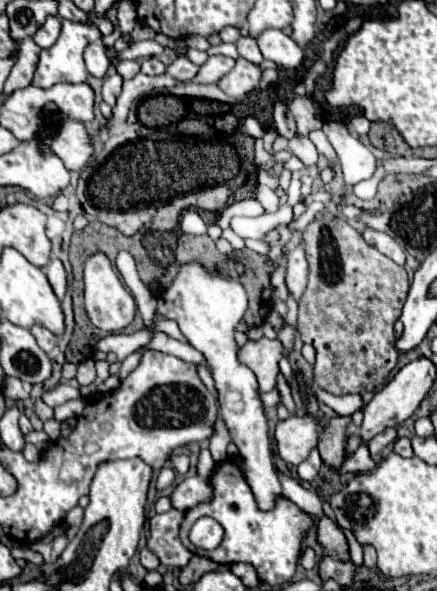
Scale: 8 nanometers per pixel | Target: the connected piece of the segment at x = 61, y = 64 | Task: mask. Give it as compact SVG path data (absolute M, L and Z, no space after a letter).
M62 20L62 32L60 32L60 38L56 40L56 44L48 50L42 50L40 54L40 62L38 62L38 68L36 68L36 76L34 76L34 86L40 86L40 88L50 88L58 82L72 82L72 84L80 84L80 82L86 82L88 78L88 70L84 66L84 58L82 58L82 52L84 48L98 40L102 34L96 26L94 20L88 20L88 22L70 22L70 20Z

